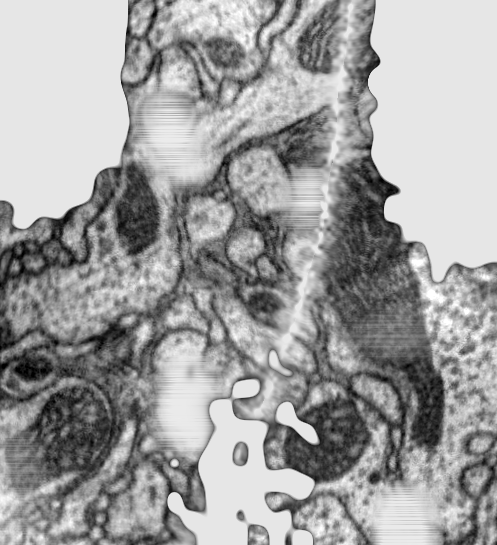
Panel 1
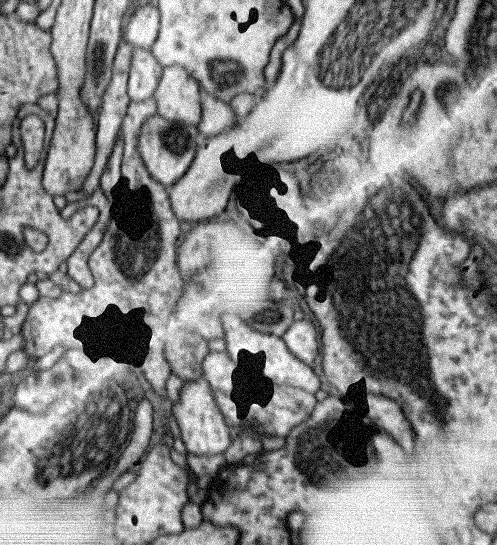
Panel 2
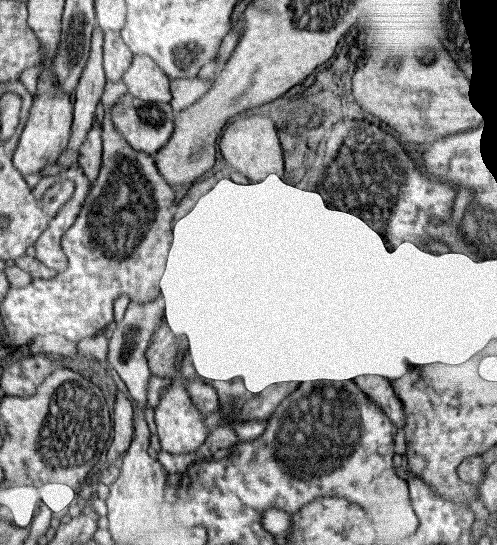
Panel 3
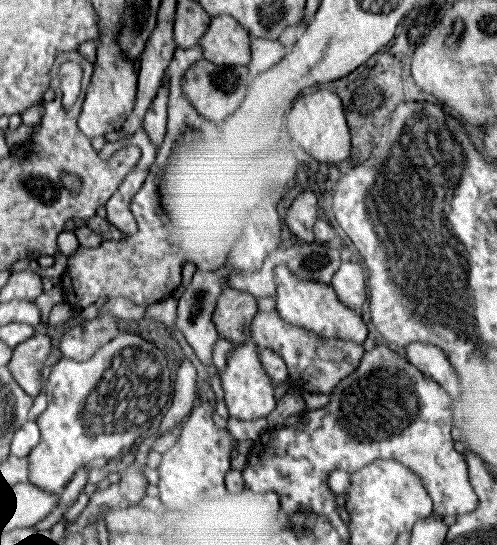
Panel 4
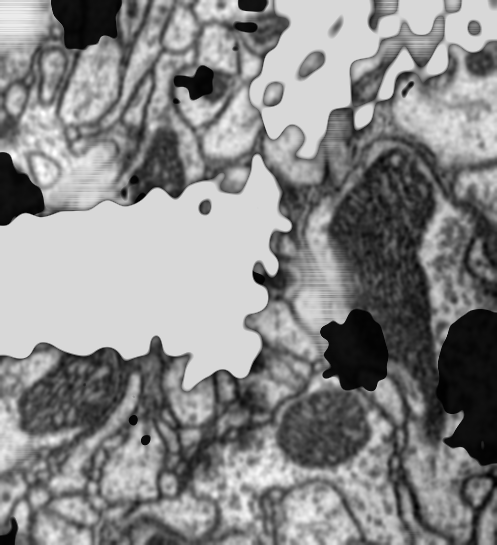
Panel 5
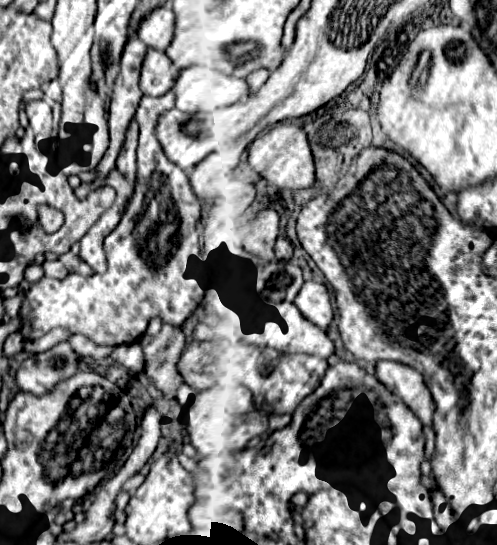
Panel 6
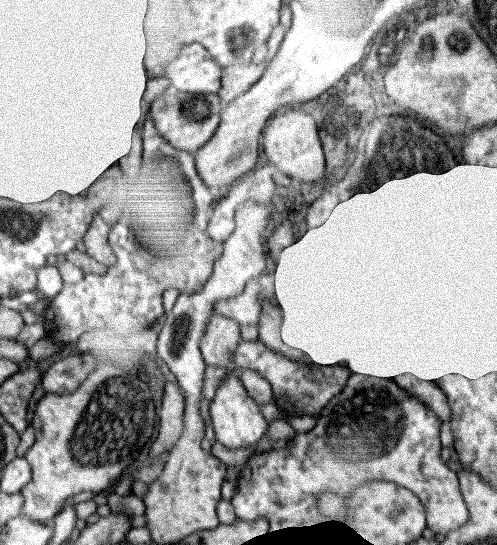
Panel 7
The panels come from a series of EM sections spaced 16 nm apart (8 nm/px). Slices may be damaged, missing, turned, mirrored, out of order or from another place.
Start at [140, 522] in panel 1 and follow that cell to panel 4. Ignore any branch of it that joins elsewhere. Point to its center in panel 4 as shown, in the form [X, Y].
[194, 471]

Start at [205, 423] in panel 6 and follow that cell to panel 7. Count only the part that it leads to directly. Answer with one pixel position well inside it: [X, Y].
[237, 421]

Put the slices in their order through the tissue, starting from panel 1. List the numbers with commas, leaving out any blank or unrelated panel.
1, 5, 6, 2, 4, 3, 7

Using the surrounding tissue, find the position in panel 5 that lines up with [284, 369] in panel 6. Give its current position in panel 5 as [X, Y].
[271, 366]

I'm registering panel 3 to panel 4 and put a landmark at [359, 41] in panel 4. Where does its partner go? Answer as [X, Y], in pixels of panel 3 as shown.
[295, 60]

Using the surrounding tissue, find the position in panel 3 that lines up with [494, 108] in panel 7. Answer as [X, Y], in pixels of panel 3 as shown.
[459, 118]

